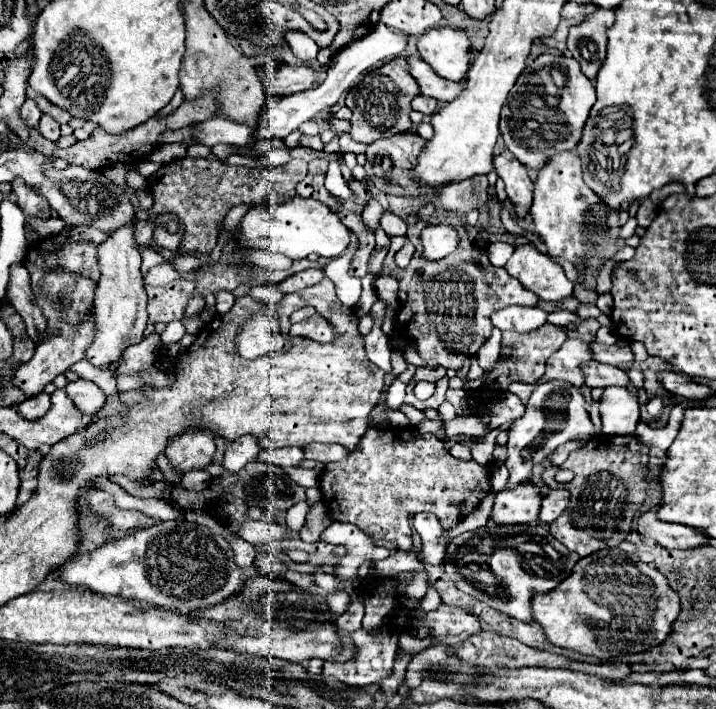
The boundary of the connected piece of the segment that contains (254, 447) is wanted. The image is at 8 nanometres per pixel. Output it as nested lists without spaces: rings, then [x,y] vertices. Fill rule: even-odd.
[[[239,438],[239,442],[231,442],[227,452],[225,452],[225,460],[223,466],[235,474],[237,470],[241,470],[247,462],[255,460],[259,456],[259,452],[263,450],[263,446],[259,446],[259,442],[255,442],[255,438]]]

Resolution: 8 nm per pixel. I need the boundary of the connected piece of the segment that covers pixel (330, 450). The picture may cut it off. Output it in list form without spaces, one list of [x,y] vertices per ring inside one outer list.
[[[313,444],[313,446],[305,448],[305,458],[311,458],[311,460],[323,462],[323,464],[343,460],[343,458],[347,458],[347,454],[349,454],[349,450],[343,448],[341,444]]]

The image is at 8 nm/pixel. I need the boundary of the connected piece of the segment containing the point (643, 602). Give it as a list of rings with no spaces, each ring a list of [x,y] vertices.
[[[595,552],[591,558],[593,560],[579,560],[573,574],[565,578],[561,586],[531,598],[533,620],[543,628],[547,640],[555,646],[591,654],[601,660],[627,652],[645,652],[661,644],[679,614],[679,596],[669,588],[665,576],[635,556],[635,586],[623,584],[617,578],[619,564],[609,552]]]

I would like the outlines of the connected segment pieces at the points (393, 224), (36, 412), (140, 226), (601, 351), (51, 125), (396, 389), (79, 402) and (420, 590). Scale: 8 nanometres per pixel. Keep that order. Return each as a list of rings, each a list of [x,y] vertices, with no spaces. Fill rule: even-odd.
[[[384,209],[380,220],[380,226],[386,234],[395,233],[404,236],[407,233],[407,225],[405,221],[401,217],[392,213],[389,209]]]
[[[41,392],[41,394],[37,394],[37,396],[31,396],[31,398],[27,398],[25,402],[21,402],[21,404],[17,406],[17,410],[19,410],[19,414],[23,414],[23,418],[35,420],[35,418],[47,414],[47,410],[49,410],[49,394]]]
[[[141,220],[137,222],[137,242],[139,246],[145,246],[145,248],[153,248],[153,228],[157,226],[155,220]]]
[[[619,338],[621,344],[613,344],[613,346],[605,346],[605,344],[597,344],[593,342],[593,354],[597,362],[605,362],[611,366],[623,366],[629,362],[635,362],[635,354],[631,350],[631,342],[627,342],[625,338]]]
[[[43,114],[41,116],[41,122],[39,122],[39,128],[37,128],[45,138],[49,138],[49,140],[57,140],[61,134],[59,134],[59,124],[51,118],[51,116],[47,116],[47,114]]]
[[[395,380],[391,384],[391,388],[389,388],[389,398],[387,398],[385,406],[383,406],[385,414],[399,410],[399,406],[403,404],[403,400],[405,400],[405,384],[401,380]]]
[[[73,380],[73,382],[67,382],[65,386],[65,392],[67,396],[73,400],[73,404],[83,412],[83,414],[95,414],[103,408],[105,404],[105,394],[101,392],[101,388],[89,380]]]
[[[413,574],[413,580],[411,580],[411,584],[409,584],[409,598],[413,600],[413,602],[417,602],[417,600],[421,600],[423,596],[425,596],[425,588],[427,588],[427,576],[425,574]]]

